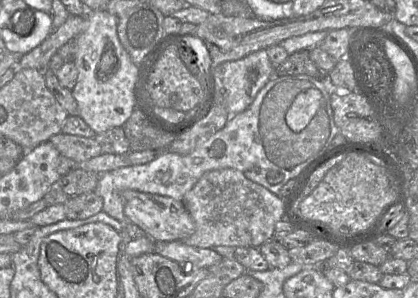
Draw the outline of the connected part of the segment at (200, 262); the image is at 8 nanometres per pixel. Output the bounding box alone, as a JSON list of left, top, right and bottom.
[155,240,223,273]

